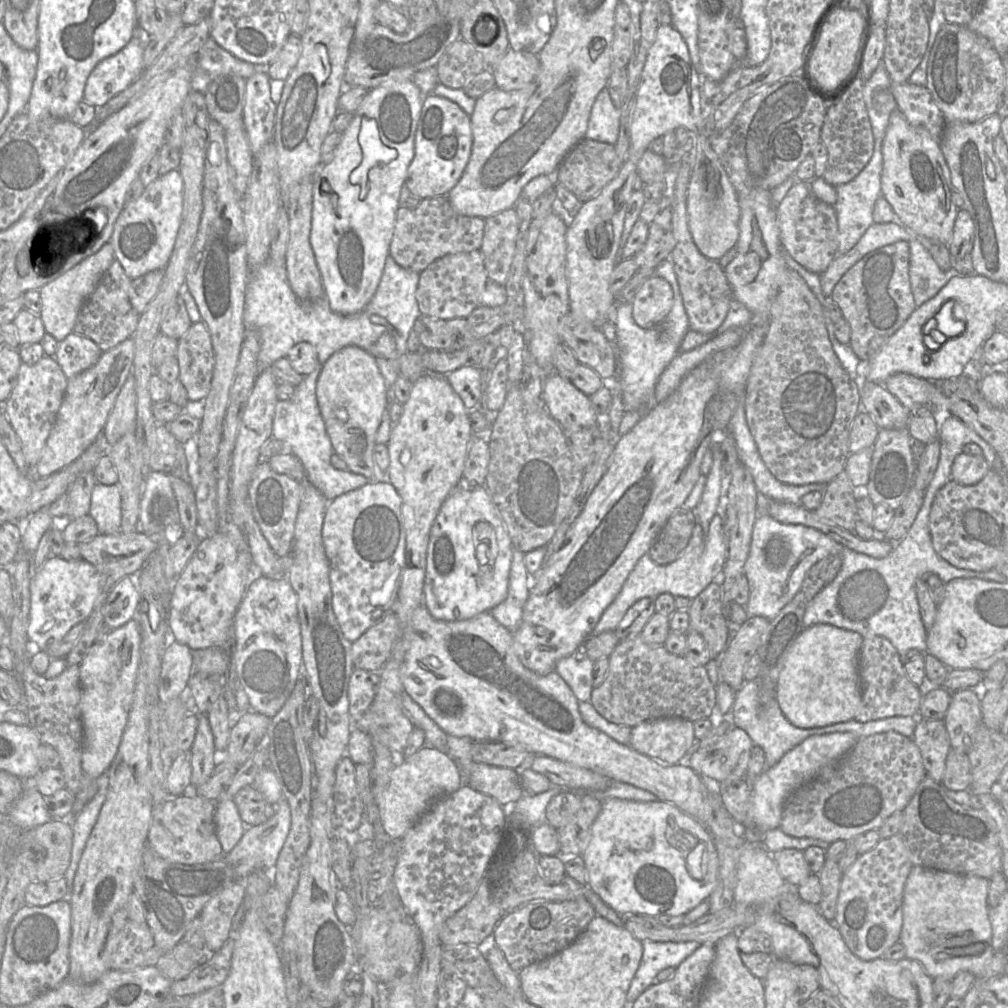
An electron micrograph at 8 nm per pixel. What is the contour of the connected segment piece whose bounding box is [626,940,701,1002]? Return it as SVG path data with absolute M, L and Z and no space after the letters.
M643 940L643 954L639 967L626 995L627 1002L634 1002L649 986L655 983L657 974L667 967L677 967L691 955L701 943L655 942Z

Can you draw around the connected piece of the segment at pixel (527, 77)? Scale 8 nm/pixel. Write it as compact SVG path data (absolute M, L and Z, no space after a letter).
M508 49L489 69L495 87L503 91L520 90L535 81L539 73L539 60L537 55Z

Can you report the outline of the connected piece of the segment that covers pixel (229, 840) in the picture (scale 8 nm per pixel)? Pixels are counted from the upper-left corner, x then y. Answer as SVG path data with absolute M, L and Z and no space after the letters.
M233 799L215 802L215 833L223 853L228 853L240 840L246 825L241 820Z

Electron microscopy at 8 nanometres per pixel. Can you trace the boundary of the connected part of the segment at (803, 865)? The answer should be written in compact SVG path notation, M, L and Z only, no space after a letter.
M786 848L770 854L781 876L793 886L799 886L811 874L804 852L801 850Z

